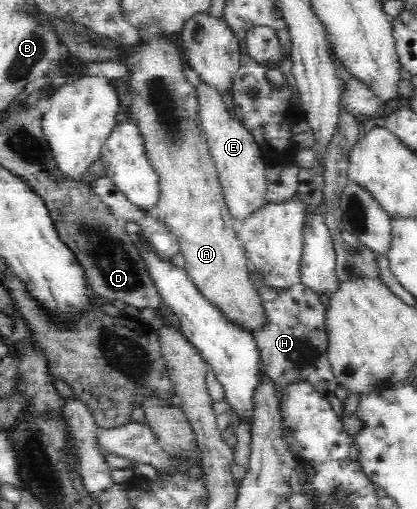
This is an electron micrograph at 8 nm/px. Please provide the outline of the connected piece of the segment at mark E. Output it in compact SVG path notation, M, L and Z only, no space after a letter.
M203 81L197 86L196 91L201 127L206 134L209 152L218 172L224 200L232 219L239 224L266 202L264 193L268 184L265 178L267 165L254 136L229 113L227 105L223 102L222 93L215 86Z

